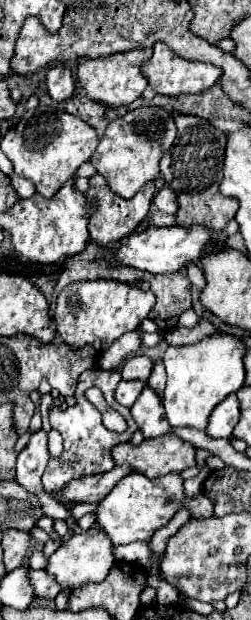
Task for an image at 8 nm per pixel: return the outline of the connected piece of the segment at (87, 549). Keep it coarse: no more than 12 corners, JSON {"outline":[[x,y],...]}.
{"outline":[[102,531],[72,535],[46,571],[66,589],[104,581],[116,557]]}

